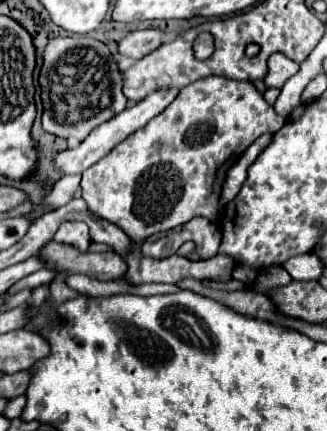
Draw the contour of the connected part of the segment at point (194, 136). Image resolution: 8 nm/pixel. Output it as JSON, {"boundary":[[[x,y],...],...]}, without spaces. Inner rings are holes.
{"boundary":[[[222,76],[200,78],[198,82],[182,88],[178,98],[162,114],[158,114],[158,118],[130,134],[130,138],[122,140],[122,144],[118,144],[108,156],[82,174],[82,198],[96,216],[120,226],[134,242],[142,242],[154,232],[176,228],[194,216],[206,216],[218,223],[224,217],[218,200],[226,172],[258,136],[276,132],[284,124],[286,118],[266,104],[254,84],[226,80]]]}

